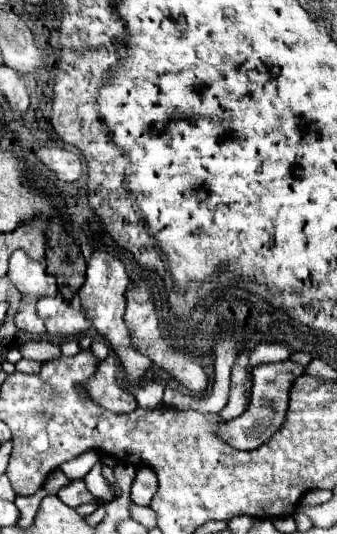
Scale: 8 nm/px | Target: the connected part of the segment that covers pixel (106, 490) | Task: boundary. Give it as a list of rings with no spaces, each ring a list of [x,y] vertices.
[[[98,461],[83,480],[87,490],[95,497],[101,499],[105,503],[112,500],[113,495],[108,485],[108,482],[110,482],[110,484],[116,482],[116,480],[114,480],[114,472],[112,472],[112,468],[103,466],[103,464]]]

